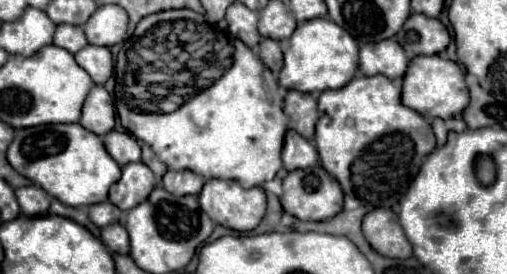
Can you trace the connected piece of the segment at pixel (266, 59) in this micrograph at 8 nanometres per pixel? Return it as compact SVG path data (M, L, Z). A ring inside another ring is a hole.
M262 39L260 41L260 59L274 75L278 75L278 71L282 69L280 43L274 41L274 39Z

